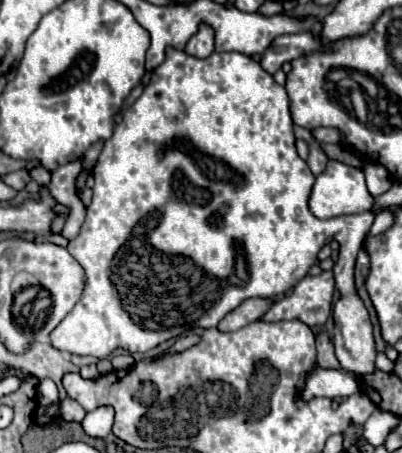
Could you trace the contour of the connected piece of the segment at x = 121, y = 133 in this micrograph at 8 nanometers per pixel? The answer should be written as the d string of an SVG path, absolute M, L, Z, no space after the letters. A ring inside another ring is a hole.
M167 48L165 50L165 62L157 66L151 72L151 80L145 86L143 94L137 98L137 102L125 110L123 120L115 126L113 136L105 140L103 150L93 166L93 202L87 208L87 218L81 226L81 232L75 240L69 242L67 250L69 254L83 266L85 270L85 288L79 298L79 302L73 306L73 310L59 322L59 326L51 332L51 344L57 350L69 352L69 354L81 354L81 356L95 356L95 358L107 358L111 356L117 348L123 348L127 352L149 352L157 348L159 344L181 336L183 332L189 332L191 328L213 328L219 324L219 320L235 310L243 300L247 298L261 298L261 296L281 296L287 290L291 290L305 274L307 270L315 264L317 252L329 244L331 240L339 242L339 260L335 264L335 286L339 290L339 300L333 304L333 344L335 344L335 354L337 360L341 362L343 370L353 372L353 374L367 374L375 370L375 340L373 340L373 324L369 320L369 312L359 298L355 290L355 280L353 280L353 268L355 268L355 258L361 250L361 242L365 240L371 224L373 224L373 214L363 212L355 216L339 216L333 218L331 222L319 220L311 214L309 210L309 194L311 186L315 184L315 176L311 174L309 166L305 160L299 158L295 150L295 136L293 136L293 120L289 112L289 96L283 86L279 86L271 74L267 74L259 62L253 58L239 54L239 52L213 52L207 58L195 58L185 54L183 50L177 48ZM151 250L159 250L159 258L151 258Z

